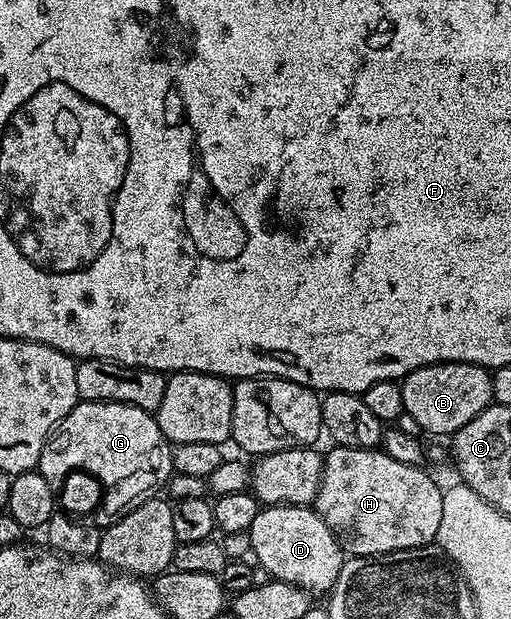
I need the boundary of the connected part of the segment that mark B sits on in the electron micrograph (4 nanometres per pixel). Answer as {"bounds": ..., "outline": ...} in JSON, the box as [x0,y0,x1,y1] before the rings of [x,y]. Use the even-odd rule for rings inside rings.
{"bounds":[400,364,494,438],"outline":[[[429,364],[417,368],[400,381],[404,412],[412,414],[412,418],[420,422],[423,433],[431,432],[434,438],[453,437],[455,432],[468,426],[476,414],[490,407],[494,398],[493,381],[493,375],[487,369],[475,364]]]}

